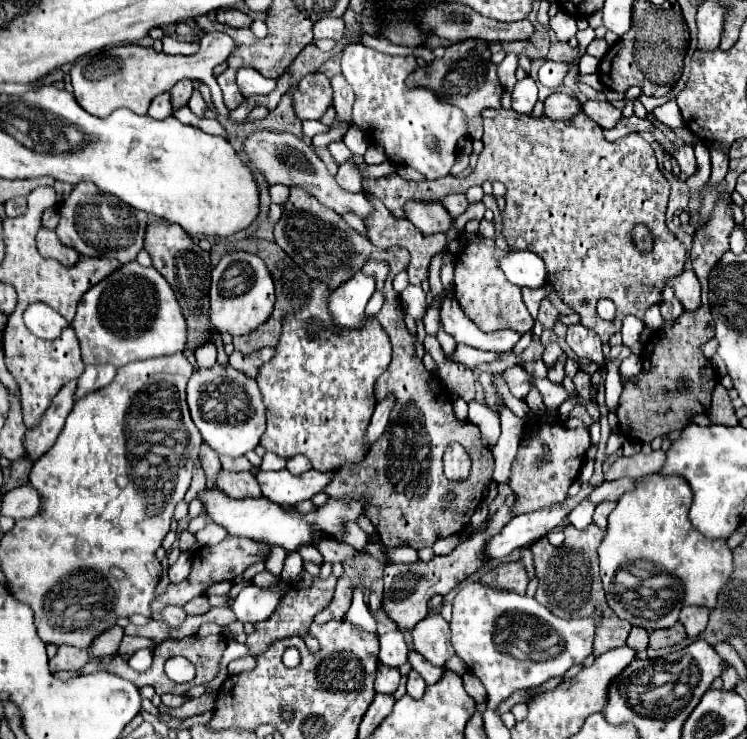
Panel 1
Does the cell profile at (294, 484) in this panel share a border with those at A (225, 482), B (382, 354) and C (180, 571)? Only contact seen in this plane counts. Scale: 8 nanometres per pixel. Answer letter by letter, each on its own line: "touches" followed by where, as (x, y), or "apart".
A: touches (257, 483)
B: touches (322, 471)
C: apart

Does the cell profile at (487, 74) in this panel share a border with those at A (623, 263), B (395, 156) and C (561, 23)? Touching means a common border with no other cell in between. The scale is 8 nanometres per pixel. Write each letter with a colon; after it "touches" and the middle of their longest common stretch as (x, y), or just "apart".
A: touches (481, 118)
B: touches (442, 100)
C: apart

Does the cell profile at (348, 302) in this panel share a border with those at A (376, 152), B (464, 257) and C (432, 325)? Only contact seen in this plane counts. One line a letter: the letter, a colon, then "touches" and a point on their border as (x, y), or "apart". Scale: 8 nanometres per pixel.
A: apart
B: apart
C: apart

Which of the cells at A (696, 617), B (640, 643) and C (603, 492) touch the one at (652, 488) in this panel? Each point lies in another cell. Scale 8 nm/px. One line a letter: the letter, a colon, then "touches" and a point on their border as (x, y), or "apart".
A: touches (697, 604)
B: touches (642, 628)
C: touches (628, 491)

